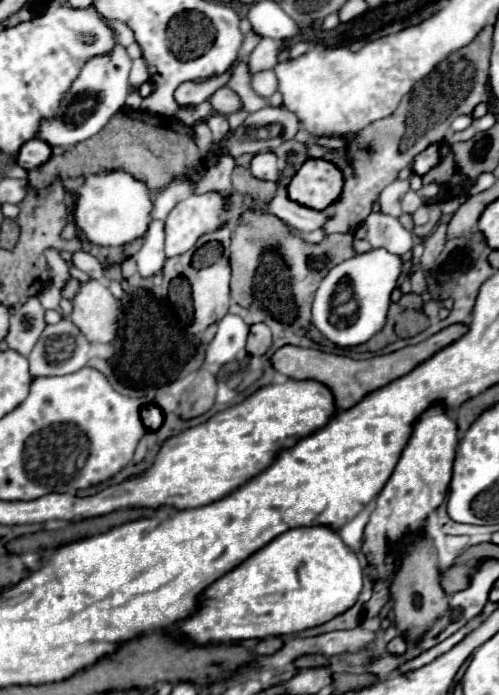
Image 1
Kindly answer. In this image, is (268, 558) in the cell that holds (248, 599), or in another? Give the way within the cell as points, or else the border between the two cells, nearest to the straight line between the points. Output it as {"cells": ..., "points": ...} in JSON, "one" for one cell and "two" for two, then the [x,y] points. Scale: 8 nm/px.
{"cells":"one","points":[[252,565]]}

